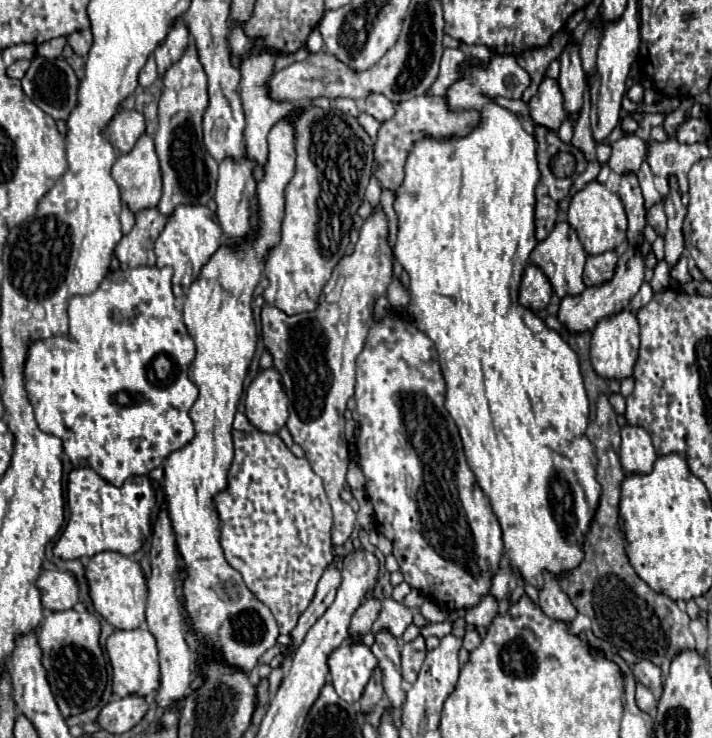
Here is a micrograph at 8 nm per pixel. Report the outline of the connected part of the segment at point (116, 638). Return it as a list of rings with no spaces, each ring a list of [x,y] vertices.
[[[132,629],[132,631],[114,631],[106,641],[106,651],[112,663],[112,691],[118,697],[140,695],[146,697],[160,687],[160,659],[156,649],[156,639],[148,629]]]

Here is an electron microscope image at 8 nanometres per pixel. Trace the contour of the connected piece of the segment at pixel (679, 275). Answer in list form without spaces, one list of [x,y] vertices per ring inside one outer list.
[[[682,257],[674,267],[672,267],[672,277],[684,285],[686,281],[690,281],[690,273],[688,273],[688,267],[686,267],[686,257]]]

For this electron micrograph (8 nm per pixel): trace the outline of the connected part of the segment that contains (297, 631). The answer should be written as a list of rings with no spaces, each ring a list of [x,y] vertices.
[[[334,561],[334,563],[324,571],[324,575],[322,575],[322,579],[320,579],[320,583],[318,583],[316,597],[312,599],[310,607],[302,613],[298,625],[296,625],[296,627],[292,629],[292,633],[290,633],[290,637],[292,637],[290,647],[292,647],[292,649],[300,647],[300,643],[304,641],[304,635],[308,633],[308,629],[310,629],[310,627],[324,615],[324,611],[332,605],[332,601],[334,601],[334,597],[336,597],[336,591],[338,591],[338,587],[340,587],[340,581],[342,581],[342,577],[340,577],[340,571],[336,569],[336,561]]]

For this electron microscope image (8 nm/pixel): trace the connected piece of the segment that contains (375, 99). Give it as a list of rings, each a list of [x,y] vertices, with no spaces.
[[[370,93],[366,99],[364,99],[364,113],[372,115],[376,121],[384,123],[388,119],[392,119],[394,115],[394,103],[388,101],[384,95],[378,95],[378,93]]]

